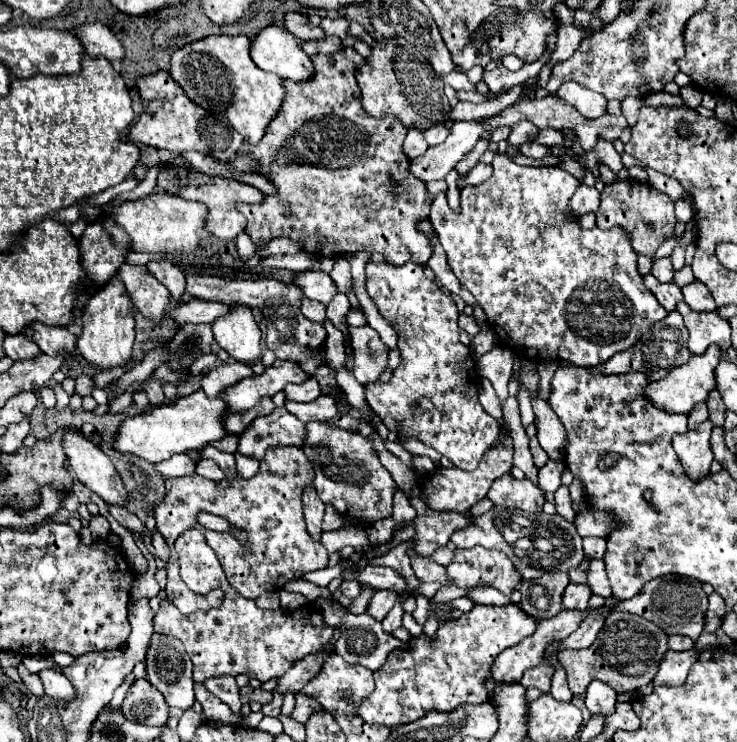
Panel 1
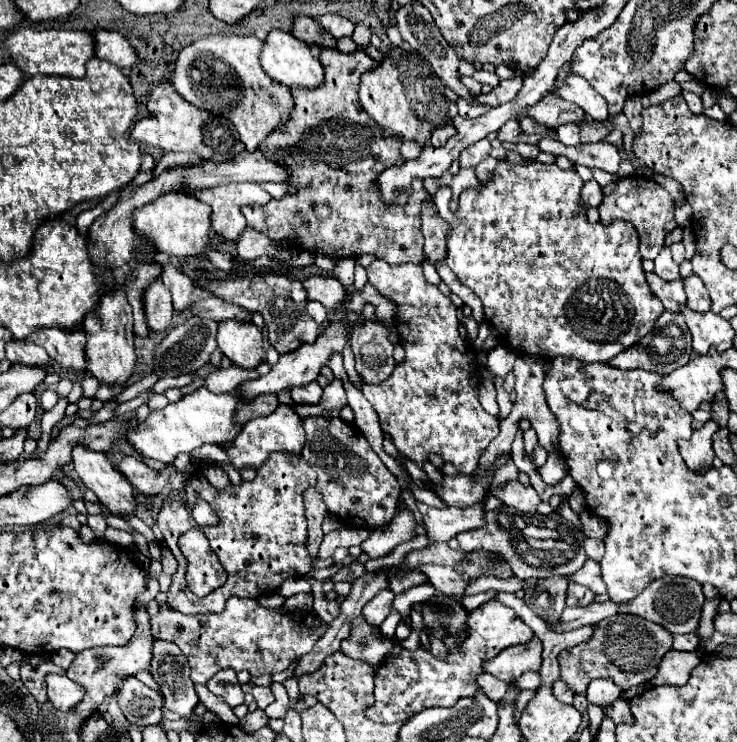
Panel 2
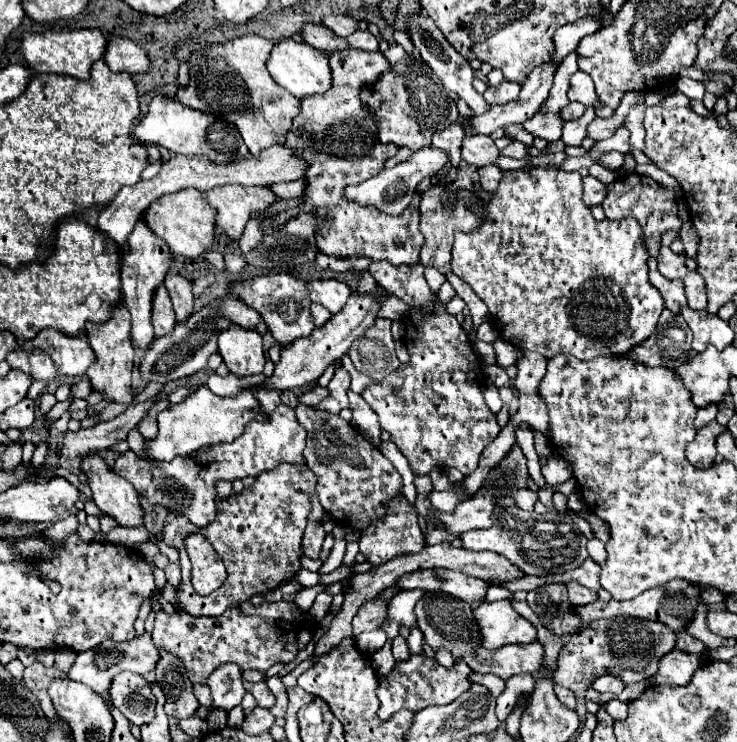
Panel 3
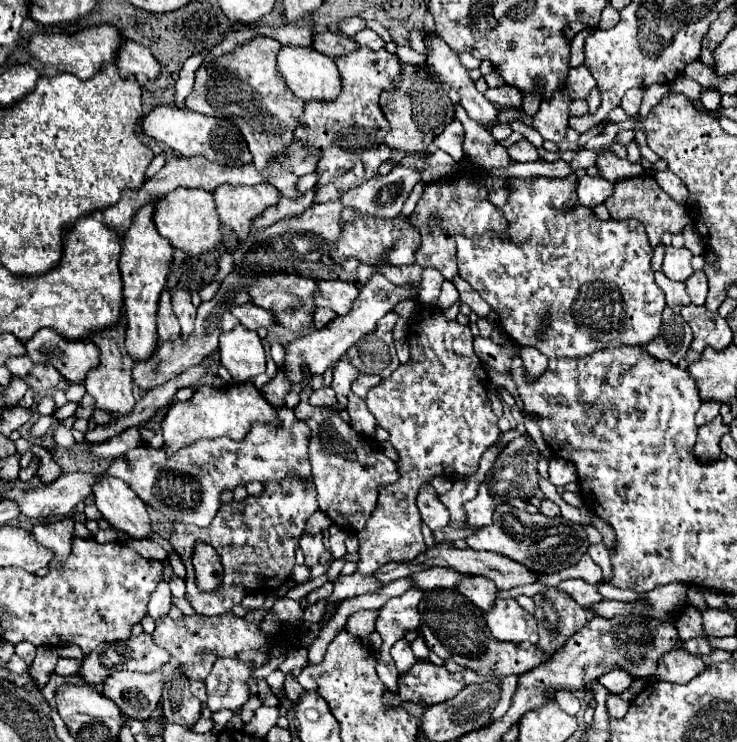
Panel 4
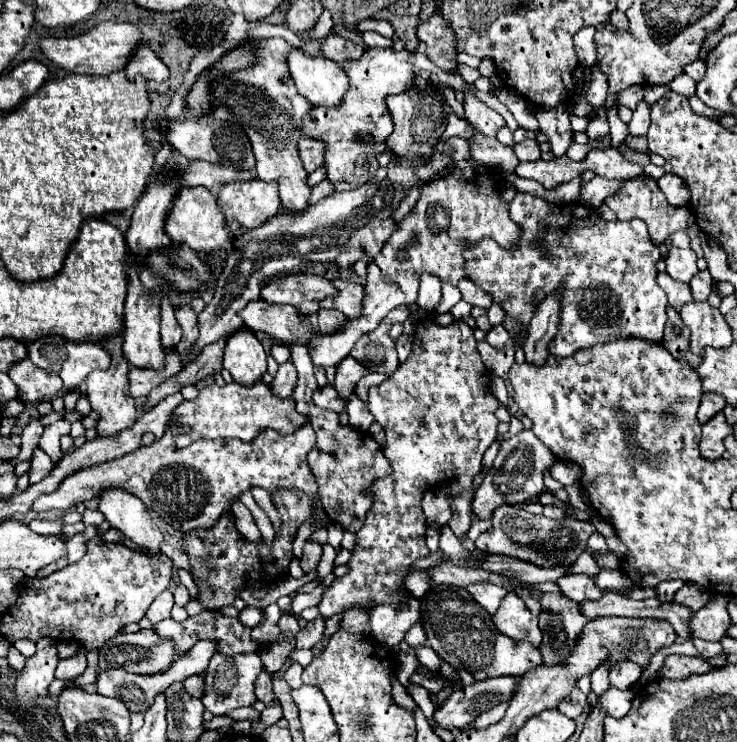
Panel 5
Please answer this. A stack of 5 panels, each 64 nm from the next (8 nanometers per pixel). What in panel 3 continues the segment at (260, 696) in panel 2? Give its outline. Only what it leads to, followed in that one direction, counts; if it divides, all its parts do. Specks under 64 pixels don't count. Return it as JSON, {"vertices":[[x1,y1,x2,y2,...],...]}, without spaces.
{"vertices":[[244,682,244,688,254,694,254,698,258,700,258,706,262,706,262,708,272,708,274,706,276,700,274,700,272,692,268,690,266,682]]}

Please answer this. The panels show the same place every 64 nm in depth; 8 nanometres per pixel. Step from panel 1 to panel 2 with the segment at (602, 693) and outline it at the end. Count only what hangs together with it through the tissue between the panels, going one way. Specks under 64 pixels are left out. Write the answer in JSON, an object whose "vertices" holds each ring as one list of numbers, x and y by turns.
{"vertices":[[600,678,592,680,592,684,588,686,588,692,586,692,588,702,590,704,598,704,602,708,610,706,620,694,622,694,620,686,612,684,612,680,600,680]]}

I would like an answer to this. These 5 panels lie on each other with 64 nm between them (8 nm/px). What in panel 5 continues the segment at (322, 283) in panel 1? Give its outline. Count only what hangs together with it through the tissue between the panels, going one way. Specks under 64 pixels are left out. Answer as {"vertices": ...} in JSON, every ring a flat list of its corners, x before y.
{"vertices":[[336,278,334,284,336,284,336,288,340,290,340,294,334,296,336,308,338,308,340,312,344,312,350,320,352,320,352,318,358,318,360,312,362,312,364,286,362,286,362,284,356,284,356,282,346,282,346,280,340,280,340,278]]}

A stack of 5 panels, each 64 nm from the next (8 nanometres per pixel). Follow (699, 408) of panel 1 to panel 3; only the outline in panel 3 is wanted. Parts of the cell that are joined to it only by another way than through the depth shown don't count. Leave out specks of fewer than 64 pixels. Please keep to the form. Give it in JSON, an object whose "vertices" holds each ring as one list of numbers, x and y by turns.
{"vertices":[[708,404,708,406,704,406,704,408,700,408,698,410,698,416,696,416,696,420,694,420,694,426,696,428,702,428,704,424,708,424,708,422,712,422,714,418,716,418,716,404]]}

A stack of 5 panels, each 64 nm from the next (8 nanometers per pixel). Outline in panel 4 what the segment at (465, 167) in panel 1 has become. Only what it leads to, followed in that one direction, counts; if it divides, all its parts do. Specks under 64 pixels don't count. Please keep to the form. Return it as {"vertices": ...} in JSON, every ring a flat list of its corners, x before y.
{"vertices":[[454,104,454,108,456,108,456,118,462,122,466,130,464,156,470,162,474,162,478,168,508,168,512,164,508,148,496,142,486,128,468,118,466,110,460,104]]}

